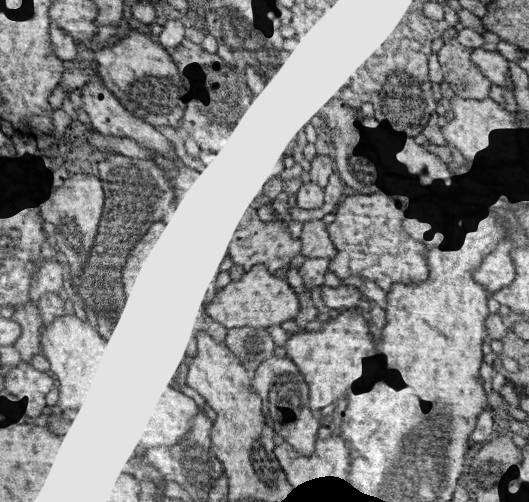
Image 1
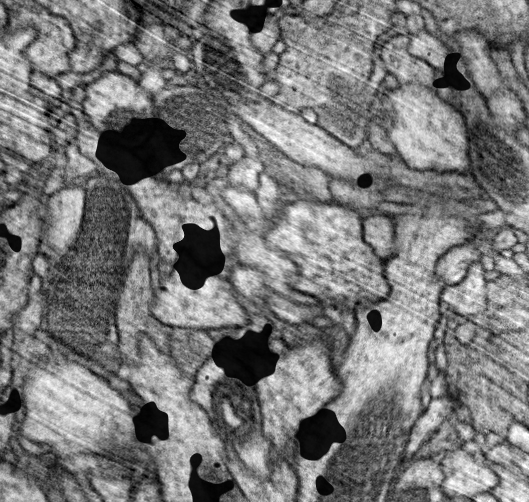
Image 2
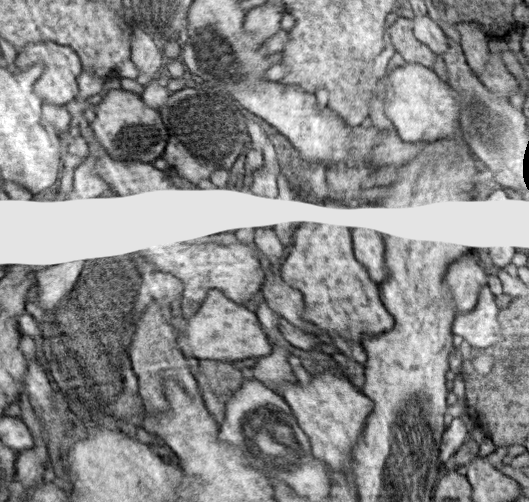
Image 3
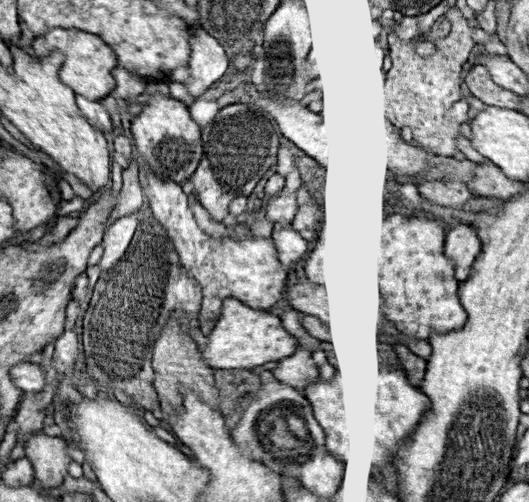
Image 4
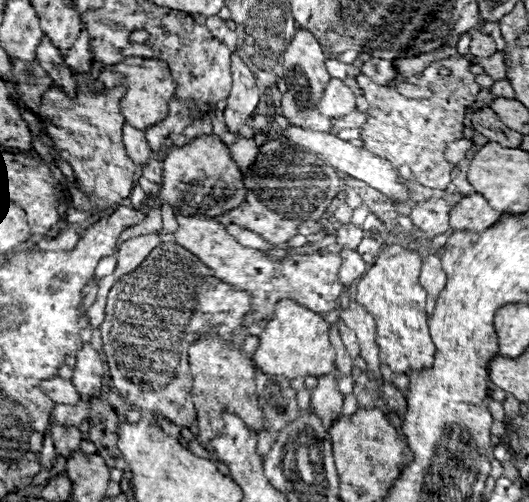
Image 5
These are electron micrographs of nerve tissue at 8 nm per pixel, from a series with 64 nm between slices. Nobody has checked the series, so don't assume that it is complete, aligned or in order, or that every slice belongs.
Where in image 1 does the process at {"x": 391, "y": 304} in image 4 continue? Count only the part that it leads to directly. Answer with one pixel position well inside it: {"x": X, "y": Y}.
{"x": 367, "y": 235}

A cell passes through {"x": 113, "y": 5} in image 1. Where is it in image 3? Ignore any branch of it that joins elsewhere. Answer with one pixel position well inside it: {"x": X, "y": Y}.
{"x": 90, "y": 85}

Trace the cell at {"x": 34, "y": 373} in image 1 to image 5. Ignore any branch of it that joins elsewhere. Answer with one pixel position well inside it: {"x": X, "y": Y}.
{"x": 91, "y": 478}

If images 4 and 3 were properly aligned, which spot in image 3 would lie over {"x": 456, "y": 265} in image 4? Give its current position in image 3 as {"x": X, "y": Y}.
{"x": 369, "y": 267}

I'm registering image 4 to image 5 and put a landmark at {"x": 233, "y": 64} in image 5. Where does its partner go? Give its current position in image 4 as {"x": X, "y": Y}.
{"x": 194, "y": 37}

